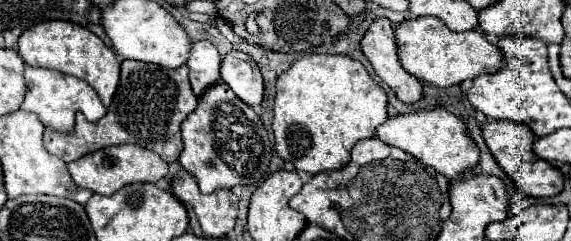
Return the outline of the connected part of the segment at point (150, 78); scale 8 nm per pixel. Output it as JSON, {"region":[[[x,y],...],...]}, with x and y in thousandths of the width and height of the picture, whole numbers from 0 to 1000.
{"region":[[[215,249],[212,257],[212,340],[208,365],[198,398],[194,440],[187,448],[187,473],[173,498],[173,506],[152,506],[142,490],[135,490],[131,531],[124,556],[110,556],[110,548],[96,548],[89,531],[79,531],[79,614],[103,647],[110,672],[128,672],[156,631],[187,614],[187,606],[201,606],[212,589],[229,589],[240,606],[250,606],[271,639],[278,639],[289,672],[306,672],[317,639],[317,506],[345,448],[345,398],[335,382],[335,349],[331,349],[331,282],[327,274],[313,274],[306,290],[292,290],[271,266],[254,266],[254,257],[240,257],[240,249]]]}

